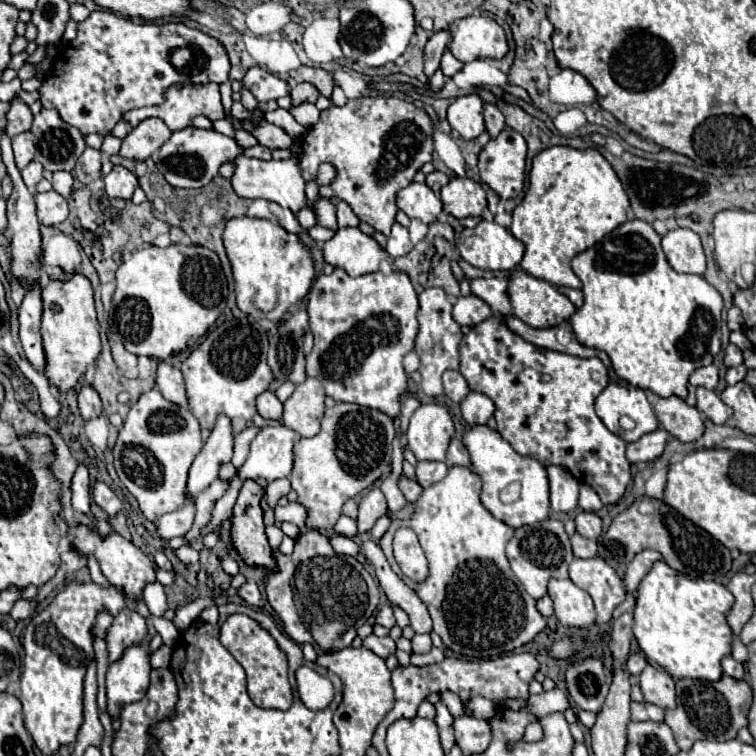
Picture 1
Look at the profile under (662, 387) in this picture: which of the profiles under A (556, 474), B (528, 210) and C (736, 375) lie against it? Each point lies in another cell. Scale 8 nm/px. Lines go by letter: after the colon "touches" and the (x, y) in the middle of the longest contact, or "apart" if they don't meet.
A: apart
B: touches (588, 248)
C: apart

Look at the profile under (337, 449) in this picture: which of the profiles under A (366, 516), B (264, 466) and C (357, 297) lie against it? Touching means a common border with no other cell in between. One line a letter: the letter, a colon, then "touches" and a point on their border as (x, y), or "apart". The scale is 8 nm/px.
A: touches (367, 490)
B: touches (293, 457)
C: touches (367, 406)

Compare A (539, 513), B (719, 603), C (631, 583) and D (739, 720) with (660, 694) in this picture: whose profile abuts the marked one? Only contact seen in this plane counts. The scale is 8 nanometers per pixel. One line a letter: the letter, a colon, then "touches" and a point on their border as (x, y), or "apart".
A: apart
B: touches (664, 669)
C: apart
D: touches (675, 697)

